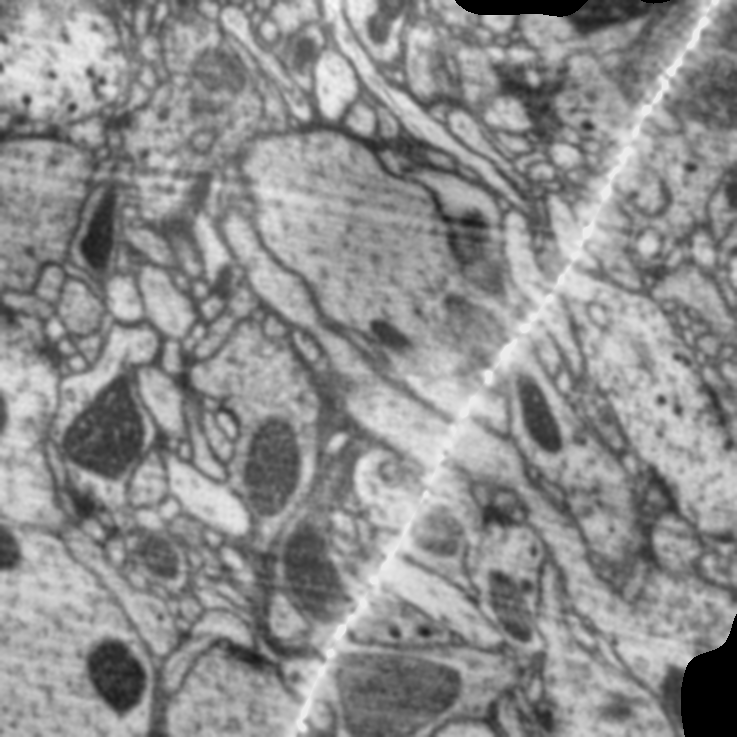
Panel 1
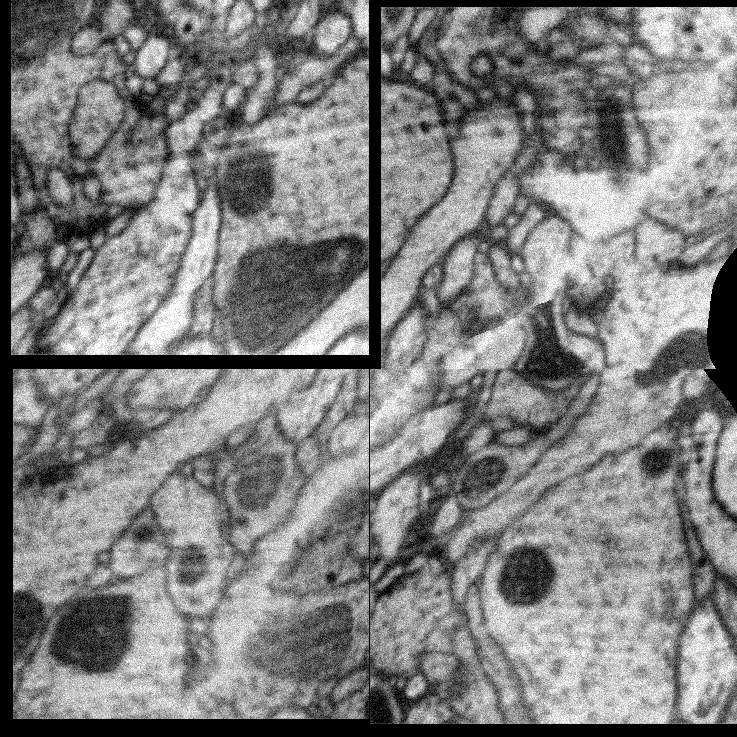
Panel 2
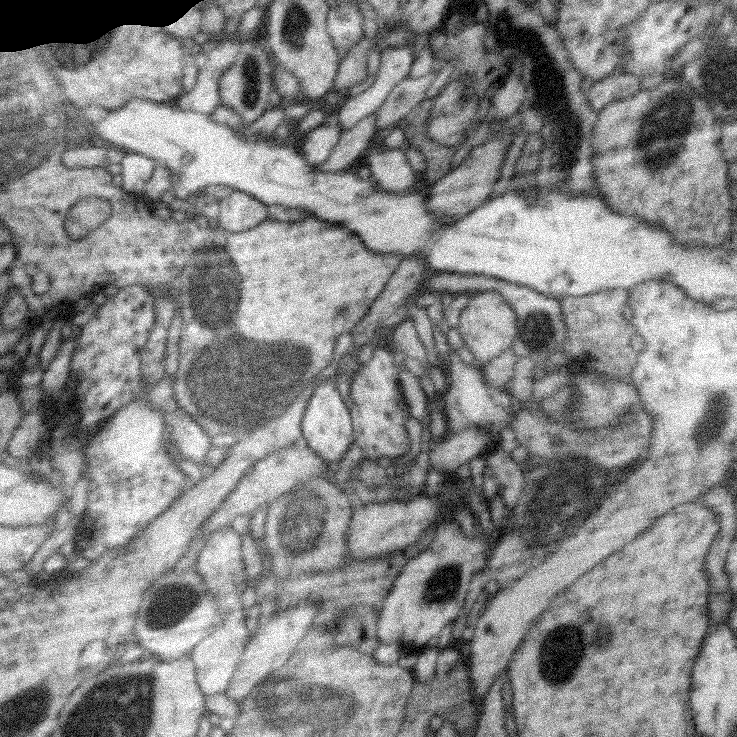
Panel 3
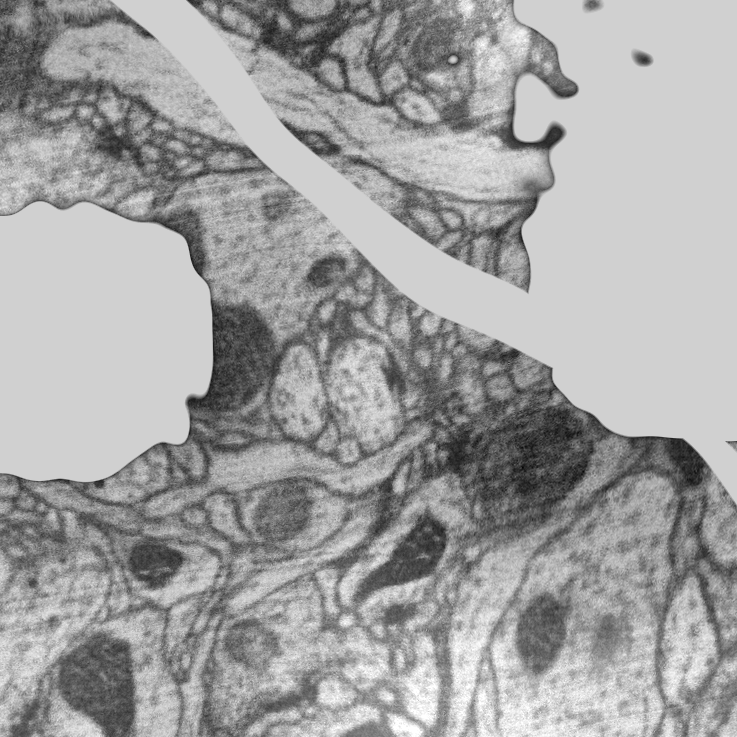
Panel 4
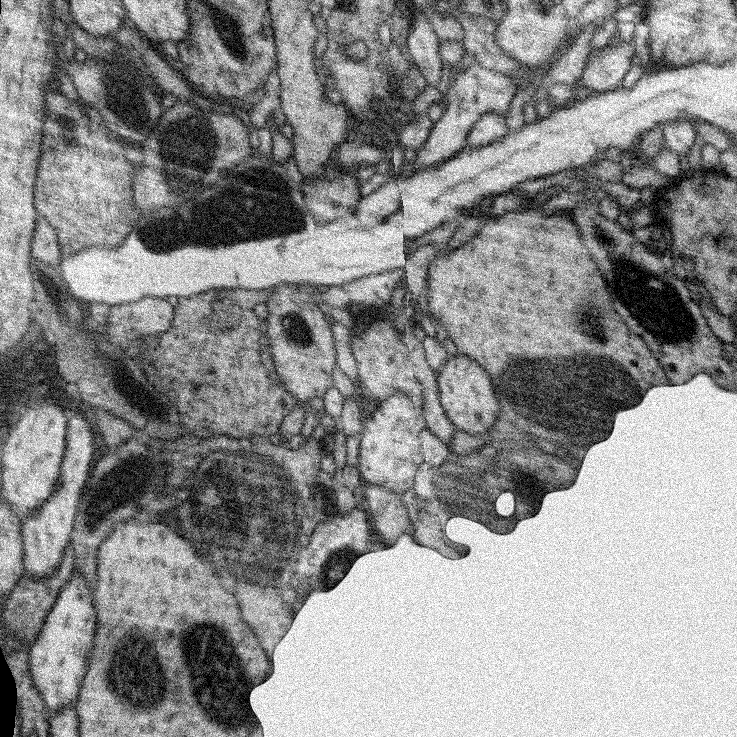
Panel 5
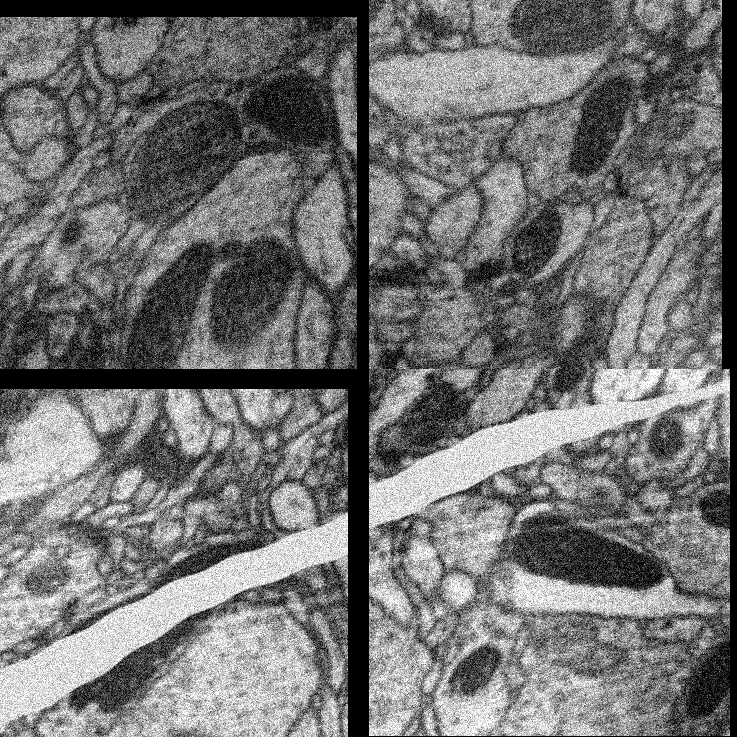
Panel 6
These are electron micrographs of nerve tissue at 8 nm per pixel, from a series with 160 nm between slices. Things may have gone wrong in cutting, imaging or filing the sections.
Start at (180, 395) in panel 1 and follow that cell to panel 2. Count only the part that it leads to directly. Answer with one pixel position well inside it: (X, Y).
(508, 344)

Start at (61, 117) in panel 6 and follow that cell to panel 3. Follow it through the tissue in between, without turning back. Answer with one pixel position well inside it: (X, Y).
(377, 423)

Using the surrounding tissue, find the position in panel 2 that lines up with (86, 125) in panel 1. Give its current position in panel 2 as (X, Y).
(664, 64)

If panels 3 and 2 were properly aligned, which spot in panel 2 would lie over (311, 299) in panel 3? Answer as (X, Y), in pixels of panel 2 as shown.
(353, 194)

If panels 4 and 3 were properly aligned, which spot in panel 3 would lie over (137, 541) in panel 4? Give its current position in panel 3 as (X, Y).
(156, 587)

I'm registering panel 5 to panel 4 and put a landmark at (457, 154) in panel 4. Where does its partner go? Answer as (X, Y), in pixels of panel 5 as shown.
(353, 238)

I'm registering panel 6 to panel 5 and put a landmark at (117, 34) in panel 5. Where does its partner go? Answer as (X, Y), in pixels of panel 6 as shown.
(672, 414)

